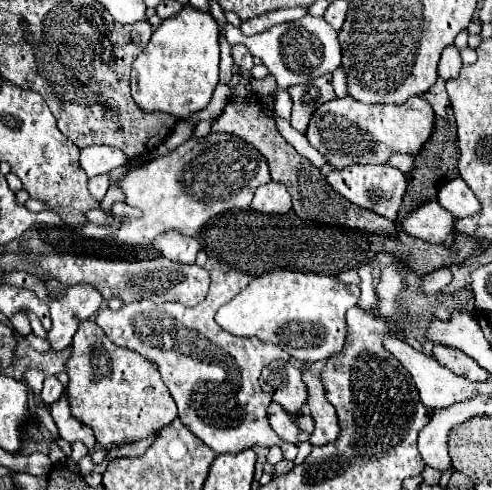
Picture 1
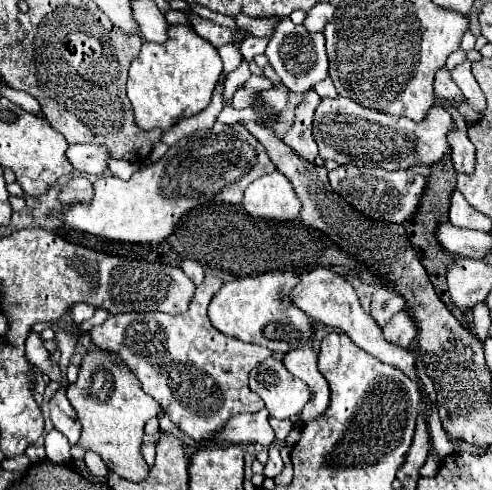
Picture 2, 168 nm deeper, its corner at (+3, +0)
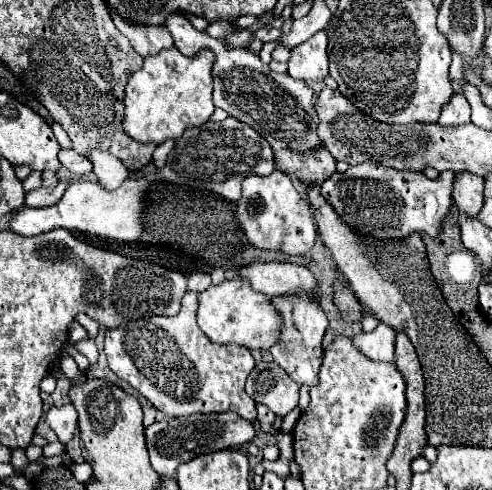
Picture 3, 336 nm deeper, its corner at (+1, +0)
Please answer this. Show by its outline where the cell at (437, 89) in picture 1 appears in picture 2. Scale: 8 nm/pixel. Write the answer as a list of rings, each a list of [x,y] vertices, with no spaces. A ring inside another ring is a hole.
[[[446,105],[444,109],[454,117],[454,125],[458,125],[458,129],[454,129],[454,133],[450,133],[454,169],[470,175],[474,171],[474,145],[470,143],[470,139],[466,135],[466,121],[462,119],[460,111],[454,105]]]

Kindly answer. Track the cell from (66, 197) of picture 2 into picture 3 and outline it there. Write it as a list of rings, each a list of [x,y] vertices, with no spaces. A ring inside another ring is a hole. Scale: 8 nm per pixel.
[[[60,181],[56,187],[38,187],[26,195],[26,207],[48,207],[60,201],[64,189],[68,187],[66,181]]]

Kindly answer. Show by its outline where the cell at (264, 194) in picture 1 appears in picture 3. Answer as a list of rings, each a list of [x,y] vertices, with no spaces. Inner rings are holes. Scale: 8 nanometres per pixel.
[[[274,171],[266,177],[246,177],[242,183],[242,197],[236,201],[236,217],[252,247],[284,251],[288,255],[306,255],[314,247],[316,227],[312,211],[294,181],[282,171]]]

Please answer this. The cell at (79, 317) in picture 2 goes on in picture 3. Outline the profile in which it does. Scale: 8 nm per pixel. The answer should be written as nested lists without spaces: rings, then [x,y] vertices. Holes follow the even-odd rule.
[[[78,313],[78,315],[76,315],[76,321],[78,321],[78,323],[80,323],[84,329],[86,329],[88,337],[92,337],[92,339],[94,339],[94,337],[98,335],[98,329],[100,329],[100,325],[98,325],[96,321],[92,321],[90,317],[86,317],[84,313]]]

